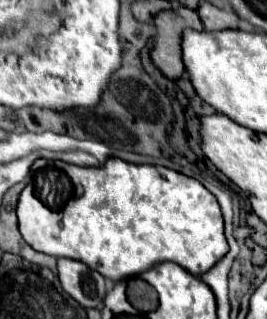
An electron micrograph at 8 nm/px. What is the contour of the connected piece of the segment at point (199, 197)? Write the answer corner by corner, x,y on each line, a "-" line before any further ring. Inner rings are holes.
109,157
101,167
79,167
65,161
37,159
19,195
17,217
21,237
35,251
79,259
113,281
137,277
161,261
173,261
191,275
201,275
229,251
219,203
197,179
161,165
135,165
117,157

